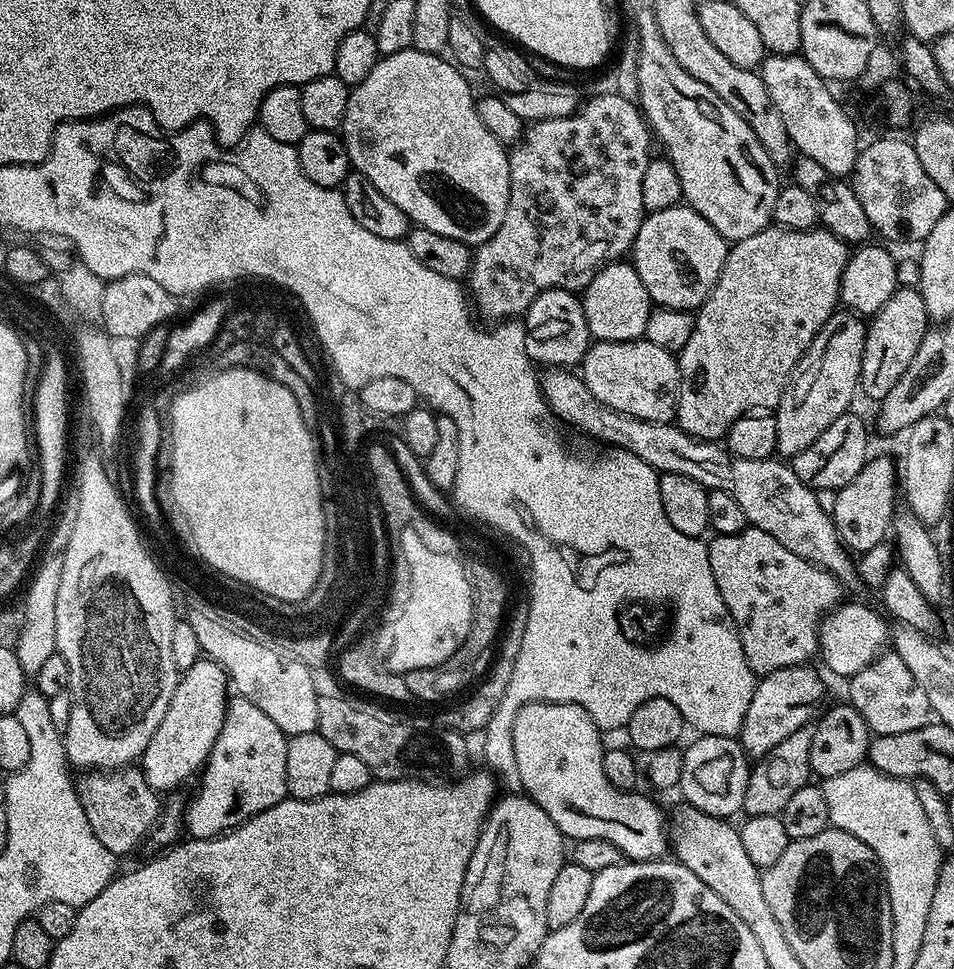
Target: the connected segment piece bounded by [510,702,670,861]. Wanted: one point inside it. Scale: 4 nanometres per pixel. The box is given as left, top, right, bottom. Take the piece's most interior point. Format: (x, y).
(557, 750)

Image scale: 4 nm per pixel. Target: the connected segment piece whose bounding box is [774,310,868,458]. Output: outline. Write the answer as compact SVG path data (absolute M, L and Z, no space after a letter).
M851 310L837 311L821 326L820 332L805 350L804 357L796 363L780 404L774 409L778 430L776 450L781 457L791 458L802 454L806 446L814 446L822 430L826 430L834 418L849 411L851 404L848 403L858 396L867 337L865 321Z

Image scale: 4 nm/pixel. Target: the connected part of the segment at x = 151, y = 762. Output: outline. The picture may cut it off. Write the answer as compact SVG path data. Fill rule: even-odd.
M202 658L183 669L174 698L166 710L166 718L154 730L154 738L146 746L142 757L142 771L146 782L157 794L184 784L203 769L214 742L222 730L224 716L230 703L230 681L227 672L212 659Z

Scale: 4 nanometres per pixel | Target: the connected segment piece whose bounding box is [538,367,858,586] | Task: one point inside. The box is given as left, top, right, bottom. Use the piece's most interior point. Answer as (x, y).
(774, 499)

